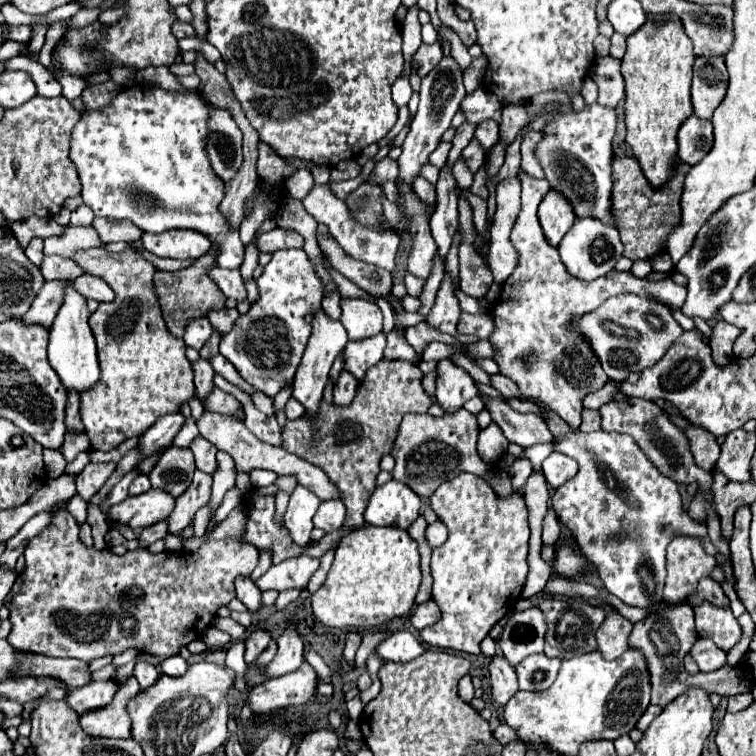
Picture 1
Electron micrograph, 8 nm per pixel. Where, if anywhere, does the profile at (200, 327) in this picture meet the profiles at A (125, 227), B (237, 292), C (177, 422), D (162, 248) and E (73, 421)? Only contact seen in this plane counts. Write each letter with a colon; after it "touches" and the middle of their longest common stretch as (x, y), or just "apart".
A: apart
B: apart
C: apart
D: apart
E: apart

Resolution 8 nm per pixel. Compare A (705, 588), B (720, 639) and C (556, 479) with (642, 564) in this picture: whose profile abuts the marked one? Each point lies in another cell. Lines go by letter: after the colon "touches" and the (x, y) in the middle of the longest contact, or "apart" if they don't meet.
A: touches (722, 589)
B: touches (733, 612)
C: touches (574, 460)

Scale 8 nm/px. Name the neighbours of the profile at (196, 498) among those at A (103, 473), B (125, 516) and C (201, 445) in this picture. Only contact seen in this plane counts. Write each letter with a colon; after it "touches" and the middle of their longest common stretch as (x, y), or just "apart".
A: apart
B: touches (172, 509)
C: touches (204, 471)

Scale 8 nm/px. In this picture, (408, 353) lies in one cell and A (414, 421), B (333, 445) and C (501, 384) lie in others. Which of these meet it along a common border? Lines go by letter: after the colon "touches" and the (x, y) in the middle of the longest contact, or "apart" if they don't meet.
A: apart
B: touches (400, 359)
C: apart

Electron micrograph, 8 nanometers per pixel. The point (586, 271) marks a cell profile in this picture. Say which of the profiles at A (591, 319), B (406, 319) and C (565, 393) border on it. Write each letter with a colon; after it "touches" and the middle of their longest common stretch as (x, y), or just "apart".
A: apart
B: apart
C: touches (573, 274)

